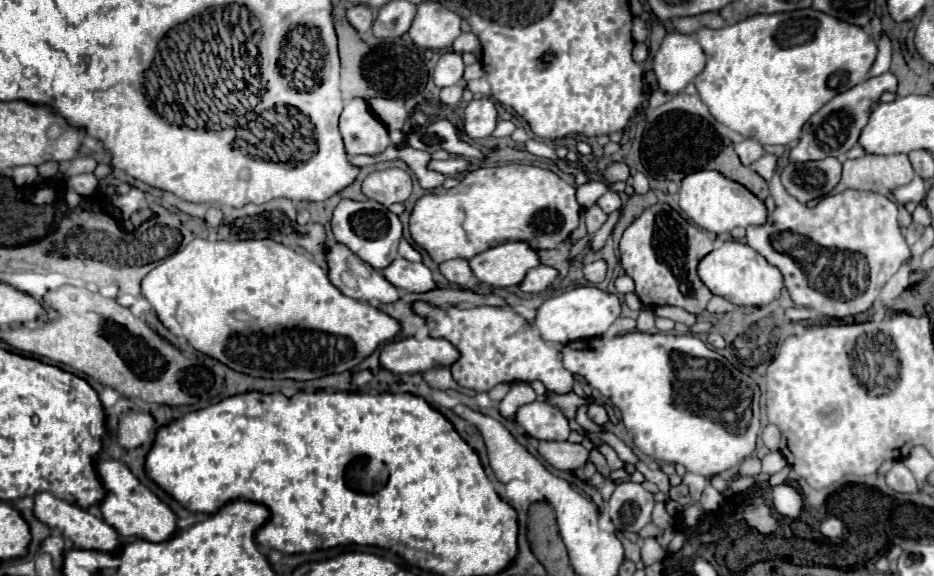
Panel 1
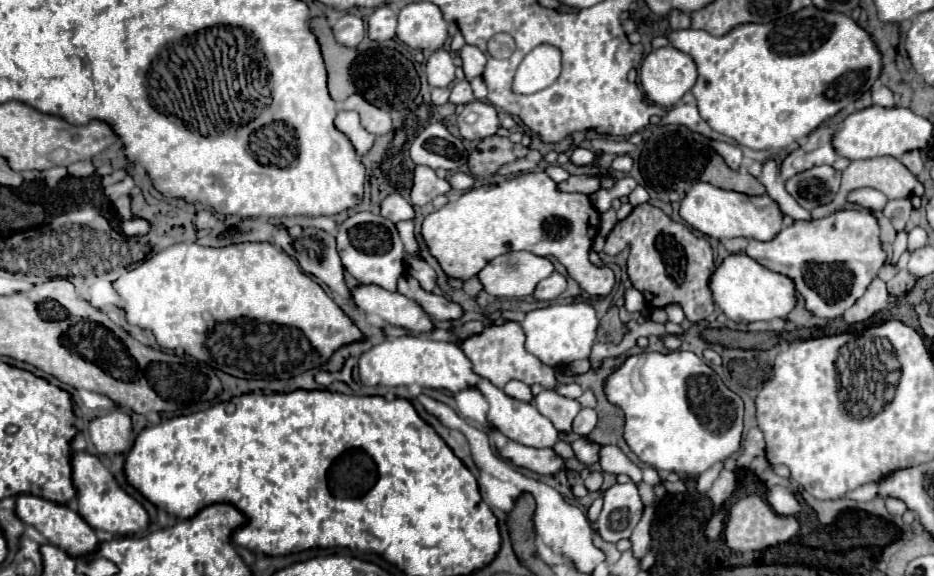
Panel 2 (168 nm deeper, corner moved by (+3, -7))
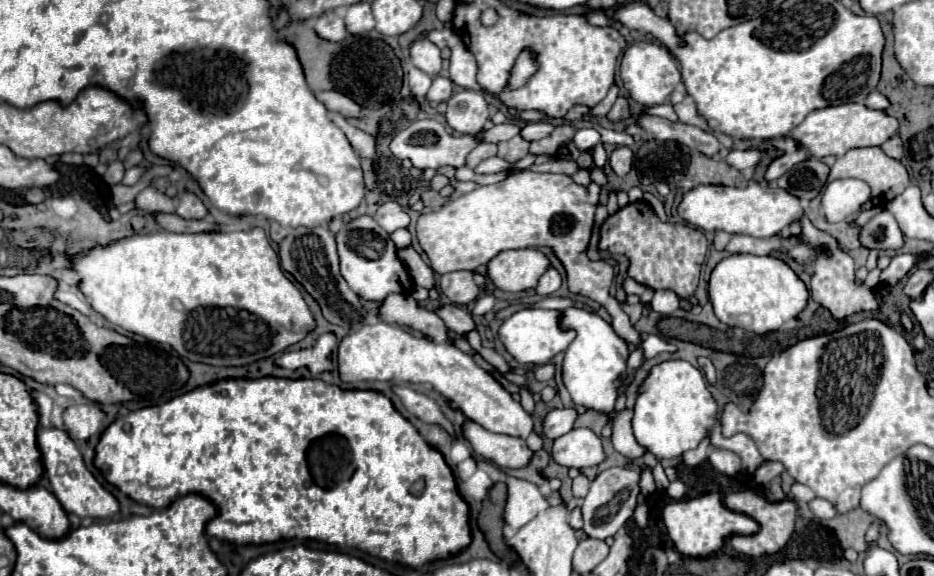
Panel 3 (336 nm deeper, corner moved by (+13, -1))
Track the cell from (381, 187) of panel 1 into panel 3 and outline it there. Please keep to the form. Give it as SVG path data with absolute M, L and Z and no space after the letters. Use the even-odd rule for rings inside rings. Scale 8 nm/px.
M387 201L387 203L379 205L379 209L375 213L375 221L387 233L393 233L395 229L409 225L409 215L407 215L407 211L397 201Z

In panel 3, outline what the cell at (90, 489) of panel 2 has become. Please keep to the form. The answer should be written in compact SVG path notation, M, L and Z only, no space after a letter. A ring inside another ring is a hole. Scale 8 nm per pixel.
M39 429L37 431L37 443L43 455L45 475L51 481L53 493L63 505L67 513L73 513L81 519L109 519L111 515L119 513L119 501L93 477L93 473L85 467L83 457L71 437L61 429Z

